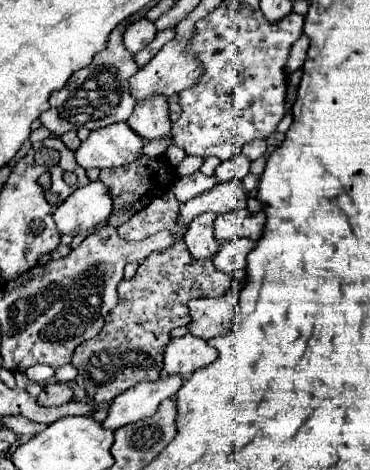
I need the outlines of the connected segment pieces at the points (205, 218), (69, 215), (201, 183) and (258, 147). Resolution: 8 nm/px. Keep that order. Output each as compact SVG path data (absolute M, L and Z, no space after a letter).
M206 212L202 216L196 216L184 234L186 248L192 258L214 258L218 252L218 242L214 238L214 218L216 214Z
M98 180L84 188L74 190L54 212L58 232L70 234L72 238L104 222L112 212L112 200L108 188Z
M200 172L192 174L192 176L186 176L186 178L178 178L170 192L176 196L178 202L186 202L186 200L192 200L204 192L208 192L212 186L216 184L216 178L214 176L204 176Z
M252 140L248 146L242 148L242 152L248 154L250 160L256 160L256 158L260 158L266 152L266 142L264 140Z

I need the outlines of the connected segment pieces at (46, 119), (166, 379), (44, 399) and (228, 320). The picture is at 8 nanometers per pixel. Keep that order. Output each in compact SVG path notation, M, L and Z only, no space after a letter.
M118 26L102 52L98 52L90 66L74 72L64 88L52 92L50 96L50 108L40 114L40 122L44 128L48 128L52 134L62 136L68 130L78 130L88 126L90 130L98 130L116 122L124 122L130 118L136 102L130 94L128 78L138 70L132 54L124 48L122 34L126 26Z
M162 376L156 382L136 384L110 404L108 416L102 422L102 426L106 430L118 430L120 426L152 416L162 400L176 396L180 386L182 386L180 376Z
M50 382L44 386L44 392L38 396L40 406L62 406L72 400L72 390L66 384Z
M234 284L228 294L220 298L200 298L190 300L190 324L188 332L196 338L216 338L228 334L234 328L234 316L238 308L238 284Z

